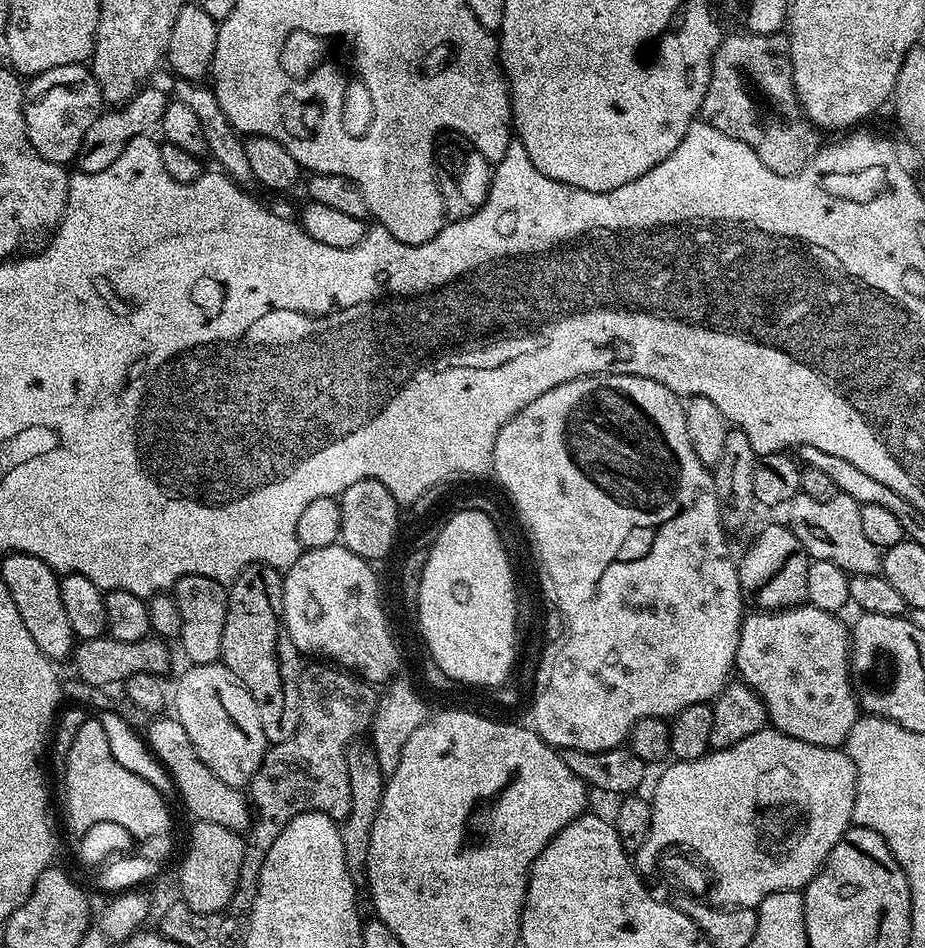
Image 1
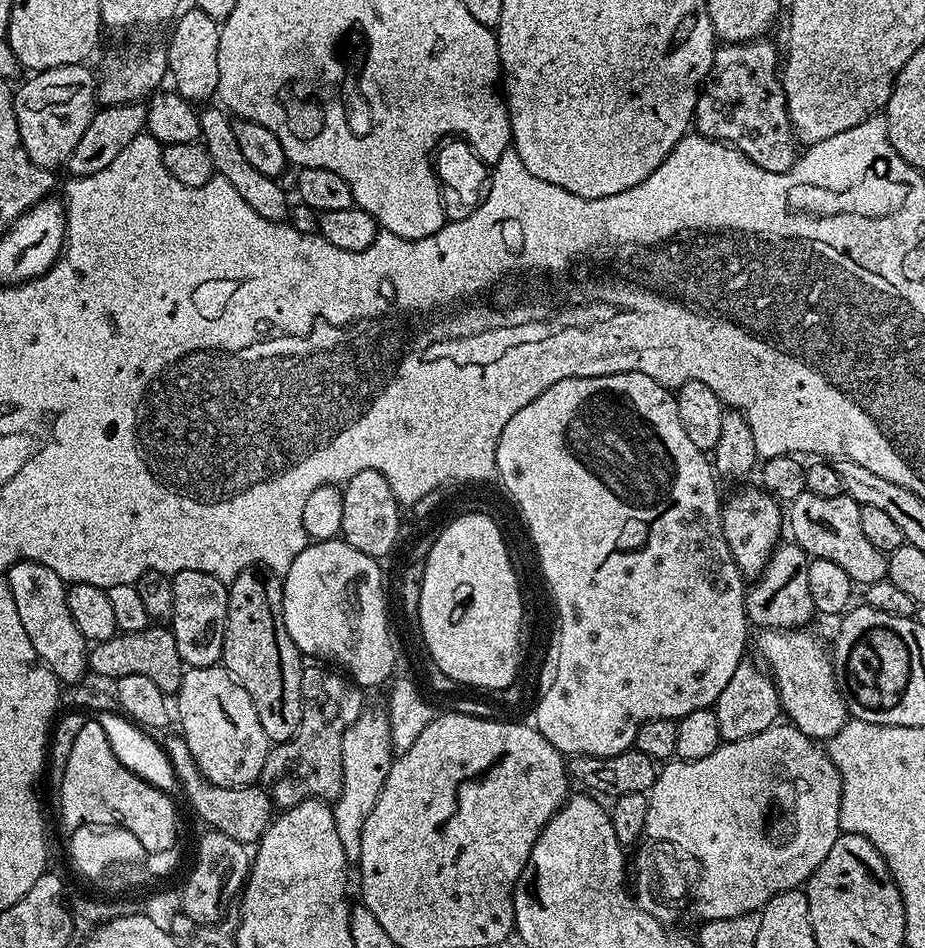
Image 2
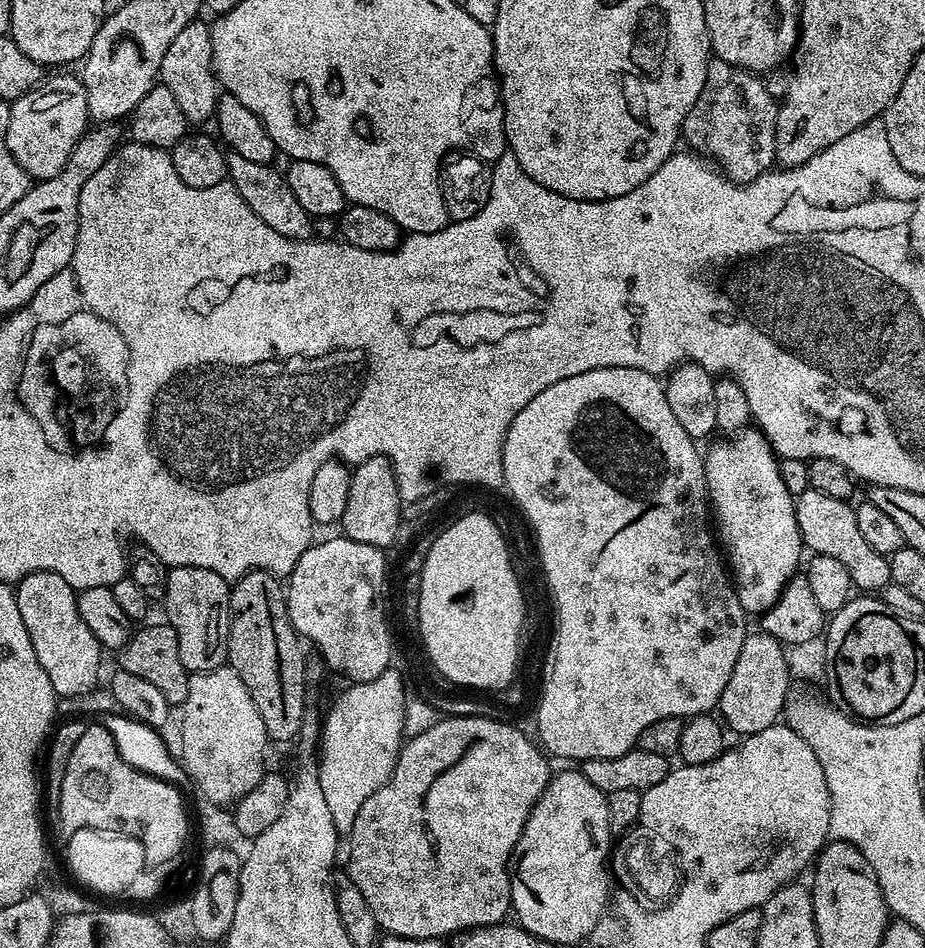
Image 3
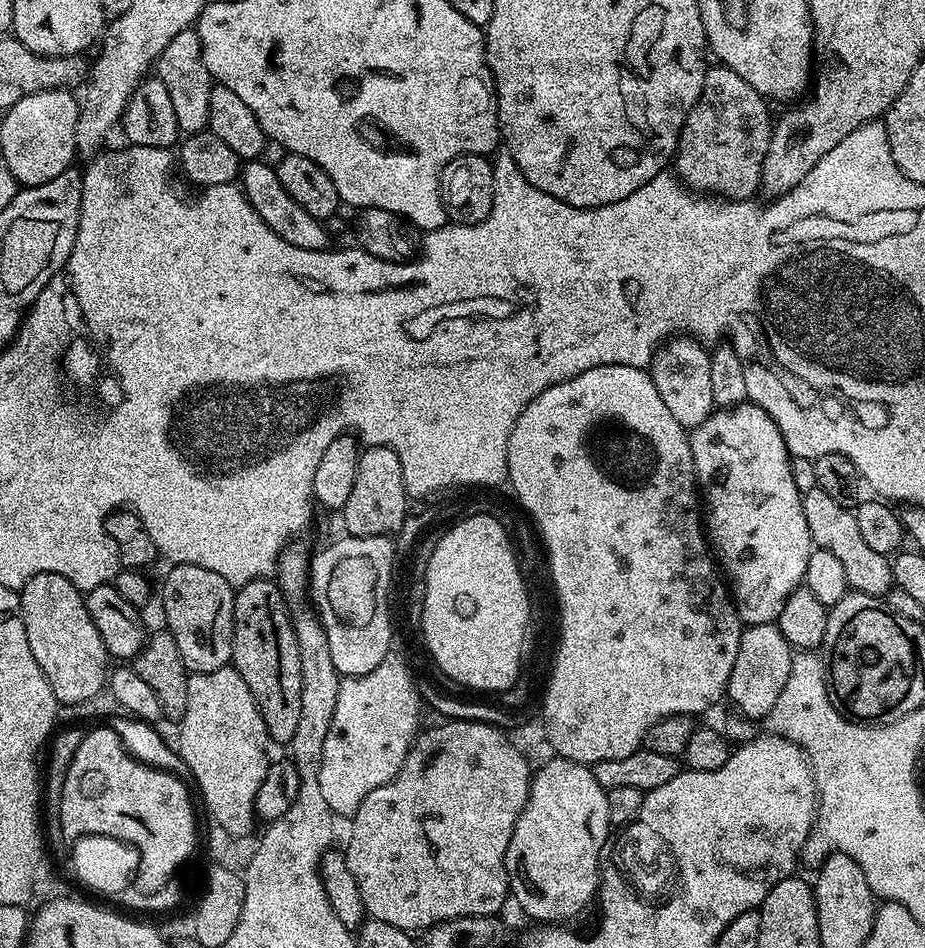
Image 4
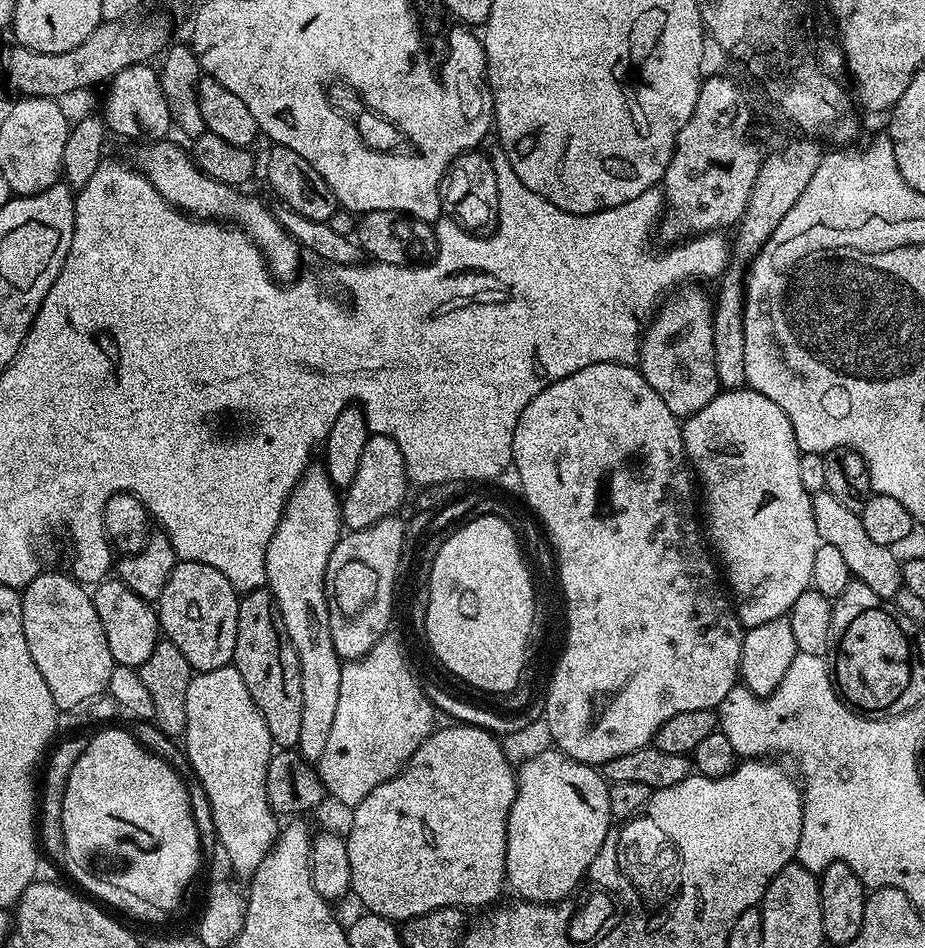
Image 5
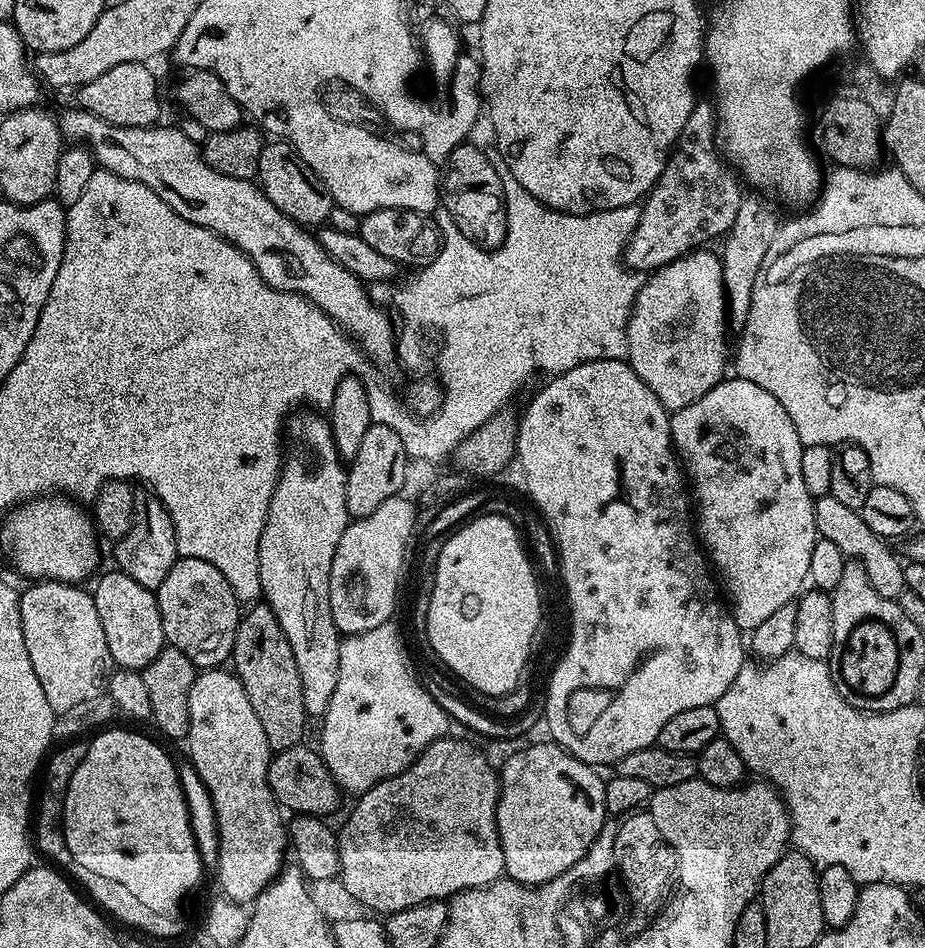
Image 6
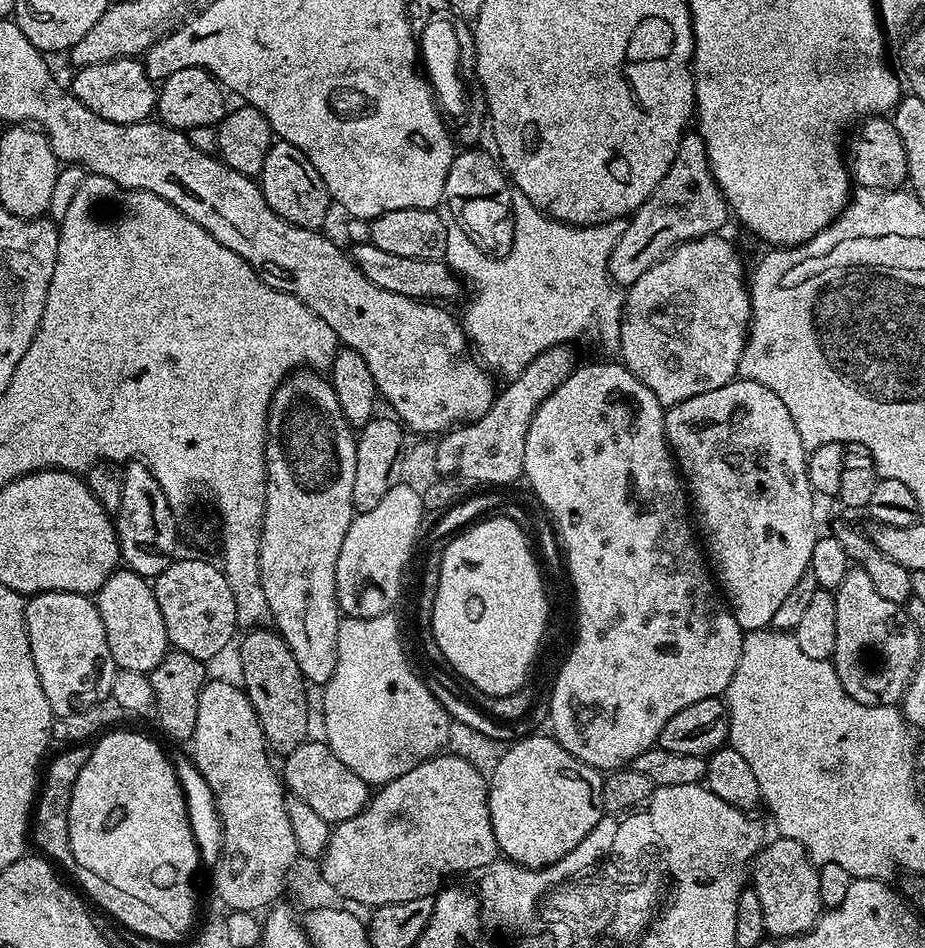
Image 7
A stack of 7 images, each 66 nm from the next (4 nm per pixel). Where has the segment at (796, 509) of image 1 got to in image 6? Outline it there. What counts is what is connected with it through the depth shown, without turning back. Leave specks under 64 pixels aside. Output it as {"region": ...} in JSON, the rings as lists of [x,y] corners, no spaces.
{"region":[[[831,494],[821,496],[815,501],[816,505],[816,530],[819,539],[826,542],[834,542],[838,550],[849,560],[862,562],[866,570],[866,578],[870,578],[870,586],[882,594],[882,598],[899,601],[900,595],[906,591],[904,586],[904,564],[902,560],[892,553],[893,545],[885,540],[883,536],[874,534],[870,526],[860,517],[859,511],[850,506],[842,506],[838,498]]]}

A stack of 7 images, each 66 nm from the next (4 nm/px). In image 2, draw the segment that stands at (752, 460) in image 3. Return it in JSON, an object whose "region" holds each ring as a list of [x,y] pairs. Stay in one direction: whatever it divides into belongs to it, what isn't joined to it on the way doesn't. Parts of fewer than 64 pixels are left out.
{"region":[[[759,486],[744,488],[723,501],[720,520],[724,524],[724,537],[730,546],[730,554],[740,567],[741,573],[748,578],[759,577],[767,566],[772,551],[781,543],[780,524],[782,528],[781,505]]]}

